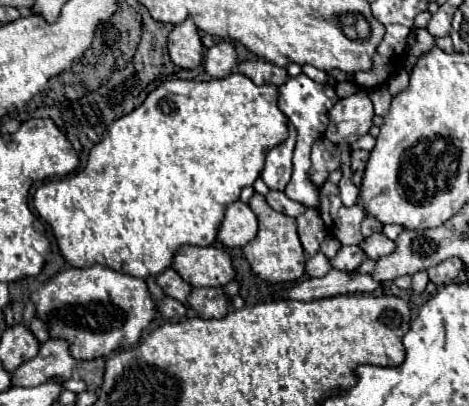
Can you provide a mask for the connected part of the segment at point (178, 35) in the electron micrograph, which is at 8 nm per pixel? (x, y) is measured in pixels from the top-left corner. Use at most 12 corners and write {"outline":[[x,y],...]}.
{"outline":[[186,19],[168,37],[174,65],[196,69],[204,57],[196,25]]}

